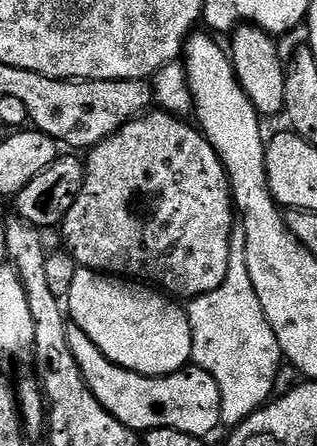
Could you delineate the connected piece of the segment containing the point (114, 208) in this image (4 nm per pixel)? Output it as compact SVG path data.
M148 110L135 120L130 120L125 126L105 138L100 144L90 149L85 156L83 170L83 185L73 202L69 206L69 214L65 214L61 225L66 251L79 263L81 268L91 268L94 272L110 274L120 278L134 278L139 282L146 282L151 286L158 286L164 293L175 298L187 296L194 298L201 294L209 294L221 286L225 280L225 270L229 266L229 246L231 245L231 212L233 216L233 201L231 198L231 185L227 183L227 171L219 161L219 156L213 150L213 146L207 141L207 137L199 131L194 123L186 124L186 119L172 116L170 112L162 110Z

